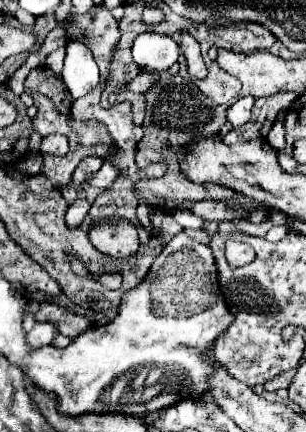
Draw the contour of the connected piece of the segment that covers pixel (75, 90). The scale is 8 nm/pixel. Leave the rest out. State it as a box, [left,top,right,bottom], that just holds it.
[61,41,99,99]

